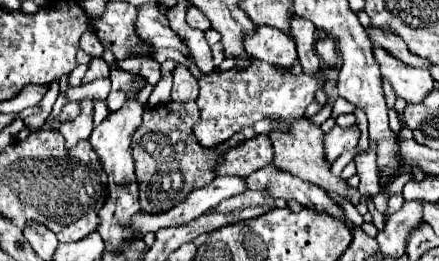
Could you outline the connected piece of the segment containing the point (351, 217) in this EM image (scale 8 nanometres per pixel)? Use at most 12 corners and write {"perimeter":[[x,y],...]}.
{"perimeter":[[327,192],[341,204],[347,219],[357,226],[364,223],[357,208],[344,197]]}

